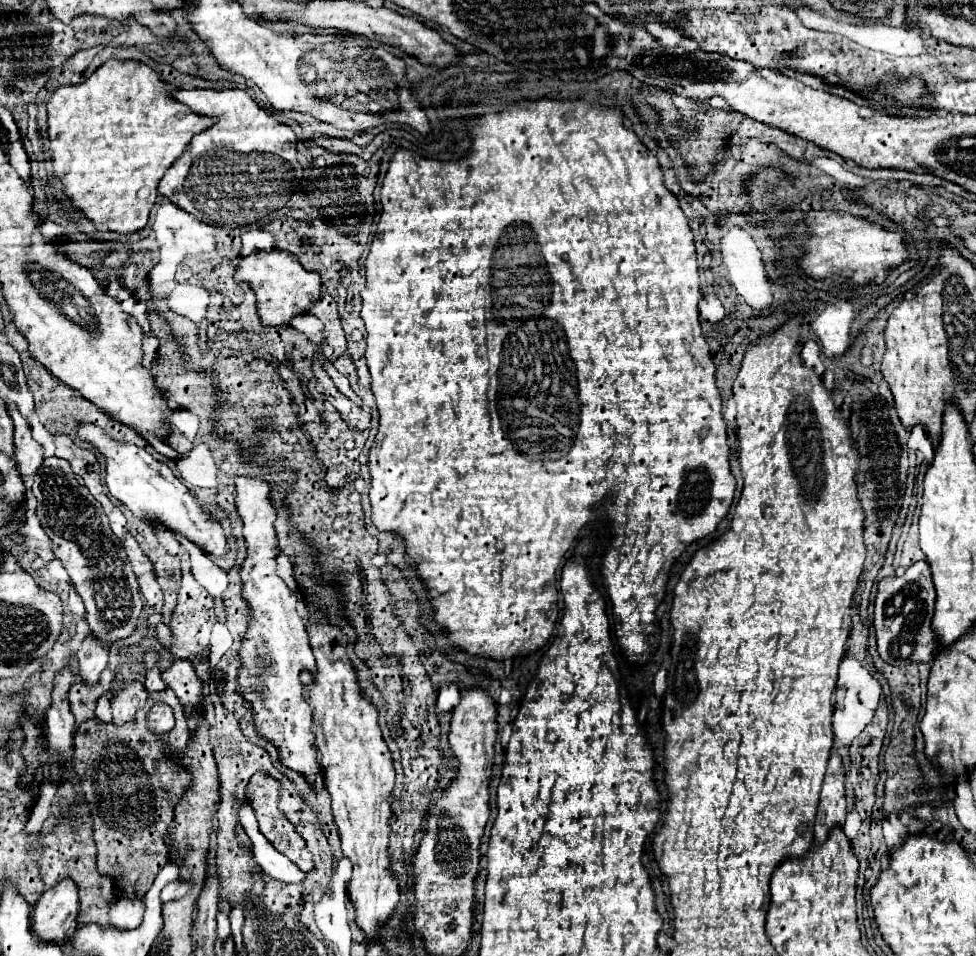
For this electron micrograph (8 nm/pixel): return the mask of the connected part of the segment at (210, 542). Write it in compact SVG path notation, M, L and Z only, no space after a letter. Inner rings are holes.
M77 422L77 436L105 456L107 488L111 496L121 500L135 516L143 518L145 522L149 522L151 518L161 522L173 532L195 542L199 548L207 550L209 556L225 556L229 552L227 538L219 520L211 518L203 510L199 500L185 488L185 484L171 472L167 464L157 462L151 454L147 454L143 448L137 448L135 444L113 440L105 434L103 428L89 422Z

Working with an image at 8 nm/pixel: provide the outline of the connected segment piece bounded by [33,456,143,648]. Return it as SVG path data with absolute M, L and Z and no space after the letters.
M45 458L39 470L35 472L33 482L33 494L37 498L37 518L51 538L51 548L57 560L61 560L63 568L67 570L77 594L81 596L85 604L85 620L89 624L91 634L97 638L97 642L107 648L113 642L119 642L123 638L129 638L139 622L143 600L139 594L139 584L135 580L135 574L131 570L131 564L127 560L127 552L119 538L111 532L107 516L103 512L103 506L91 496L87 486L83 484L83 478L77 476L71 466L61 458Z

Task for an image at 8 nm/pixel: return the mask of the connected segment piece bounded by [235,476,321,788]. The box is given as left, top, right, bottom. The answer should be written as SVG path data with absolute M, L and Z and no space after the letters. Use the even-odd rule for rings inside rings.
M237 476L235 478L237 484L237 494L235 494L235 502L237 502L237 512L239 518L243 520L243 538L247 544L247 558L241 564L241 582L243 582L243 590L241 596L243 600L249 604L249 612L251 612L251 620L247 630L243 632L241 638L241 648L239 648L239 656L241 656L241 666L239 666L239 686L237 686L237 694L251 704L251 712L253 712L253 726L257 730L259 736L263 736L265 740L269 740L277 752L279 752L279 760L283 762L283 766L299 772L305 776L305 780L309 782L309 786L313 788L313 782L317 780L321 766L319 766L319 754L315 748L315 734L311 732L311 708L305 702L305 698L301 696L301 682L299 682L299 674L303 670L315 674L315 658L309 646L309 632L307 626L303 622L303 618L297 614L295 606L297 606L297 594L275 574L275 566L277 566L277 538L275 538L275 508L269 502L269 490L271 486L267 482L261 482L257 478L243 478Z

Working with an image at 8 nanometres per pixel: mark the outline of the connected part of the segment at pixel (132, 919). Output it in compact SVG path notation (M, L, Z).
M119 898L119 900L111 902L109 920L119 930L135 930L143 922L143 912L145 912L143 900Z

